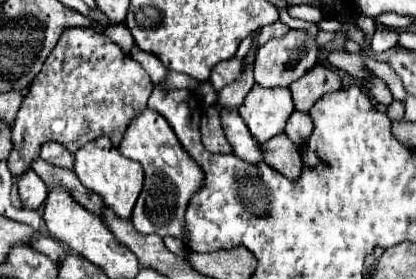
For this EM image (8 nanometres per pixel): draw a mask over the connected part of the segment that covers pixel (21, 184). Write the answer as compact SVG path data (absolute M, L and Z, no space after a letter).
M26 171L20 179L18 179L18 193L20 193L20 201L22 201L22 207L24 209L40 209L44 199L46 199L46 185L44 181L32 173L32 171Z

